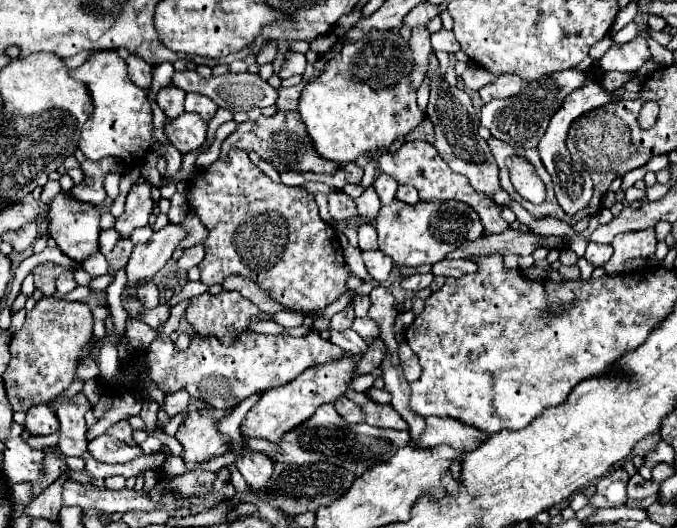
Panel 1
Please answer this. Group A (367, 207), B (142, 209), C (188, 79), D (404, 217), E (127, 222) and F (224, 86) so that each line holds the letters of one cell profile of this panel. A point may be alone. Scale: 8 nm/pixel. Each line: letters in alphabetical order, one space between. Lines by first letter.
A
B E
C F
D

